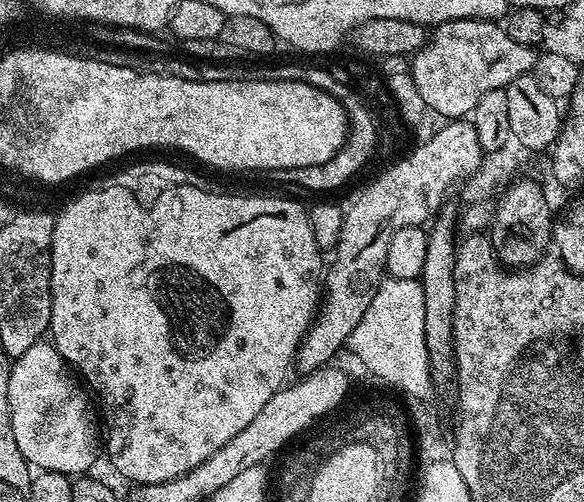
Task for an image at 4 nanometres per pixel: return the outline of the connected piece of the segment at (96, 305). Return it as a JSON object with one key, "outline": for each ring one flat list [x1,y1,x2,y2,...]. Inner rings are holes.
{"outline":[[204,185,181,186,176,190,170,190,169,194,164,194,161,202,157,202,157,207,153,209,153,214,145,214,145,210,137,210,137,202,129,198,121,190,105,190,105,194,93,194,88,188,81,190,78,198,73,198,61,211,56,211,53,219,53,239,51,240,51,320,49,321,49,334,51,343,57,349,62,357,65,358,70,367,83,379,84,385,101,401,99,404,100,413,103,415,103,426,107,431,109,429,109,438,107,434,107,446,109,442,109,462,126,478,137,486,150,486,151,484,163,484,167,480,175,480,183,477,187,472,199,468,205,460,215,456,227,440,239,436,255,416,263,409,263,404,275,396,275,392,286,385,290,377,289,369,292,371,295,366,297,349,301,347,301,342,305,339,305,334,309,327,313,325,314,317,319,309,319,279,323,274,323,262,321,266,322,251,317,249,315,236,311,236,311,224,309,223,308,209,297,202,292,202,289,198,260,198,257,194,212,194,209,190,204,190]]}

